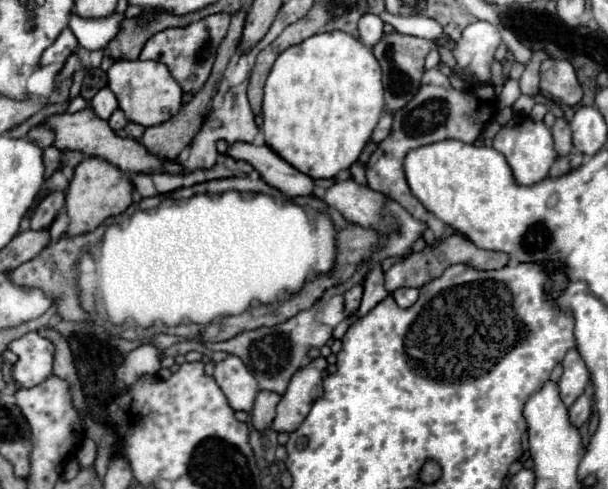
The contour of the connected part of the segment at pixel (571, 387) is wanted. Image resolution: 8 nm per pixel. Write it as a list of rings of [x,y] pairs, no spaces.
[[[571,349],[563,359],[563,375],[559,379],[559,393],[567,407],[575,403],[575,399],[585,391],[589,383],[589,369],[579,355],[577,349]]]

